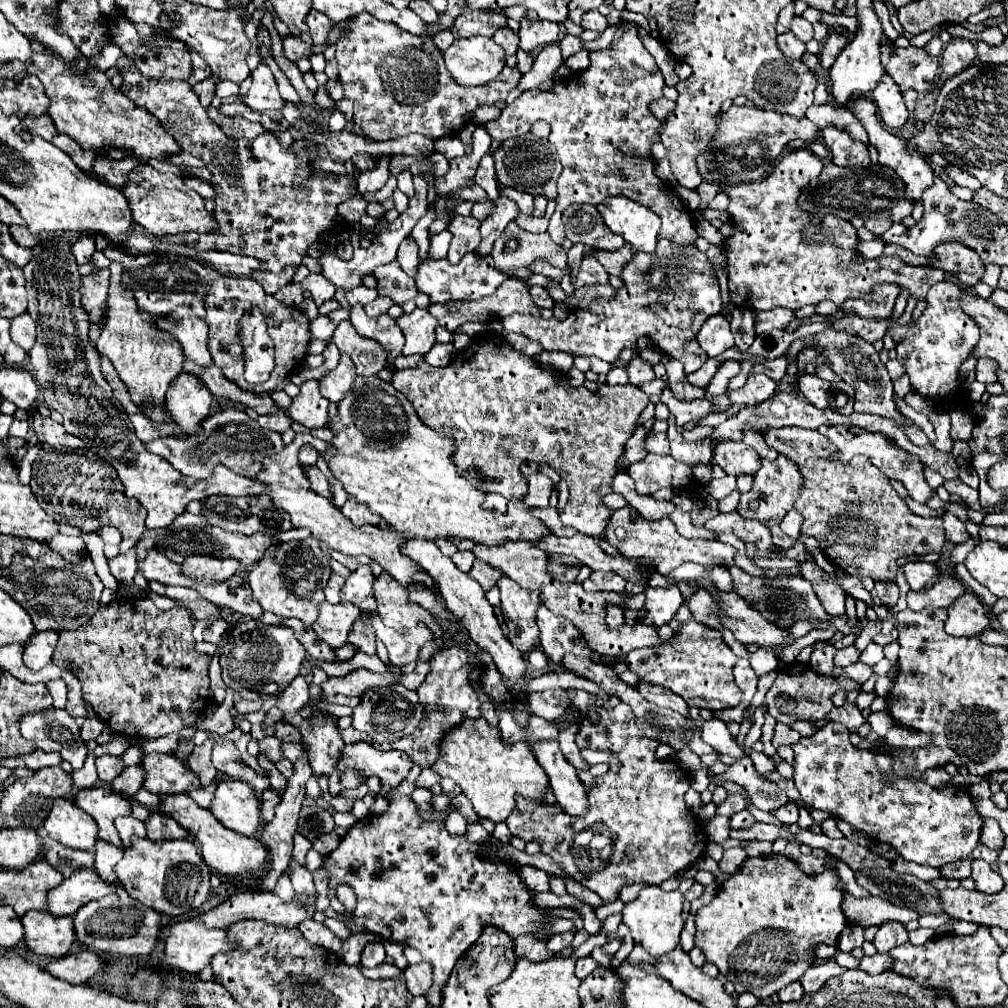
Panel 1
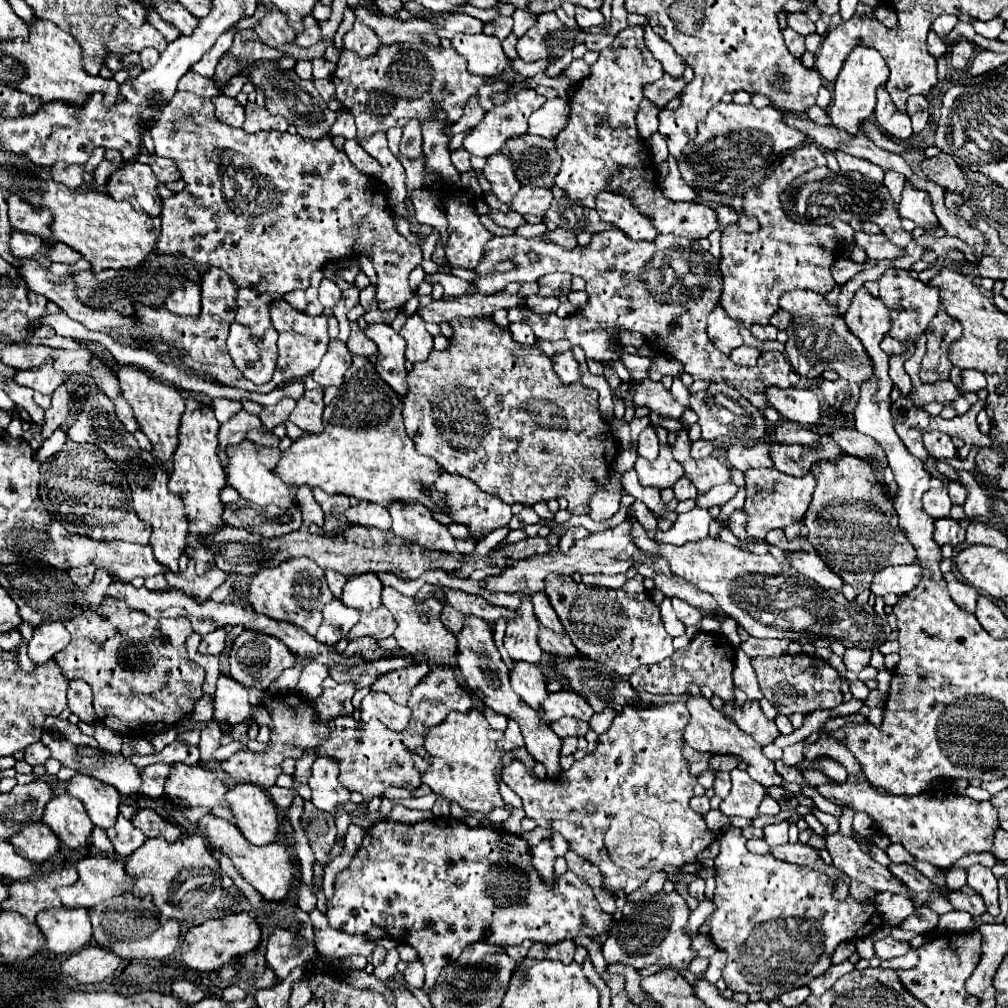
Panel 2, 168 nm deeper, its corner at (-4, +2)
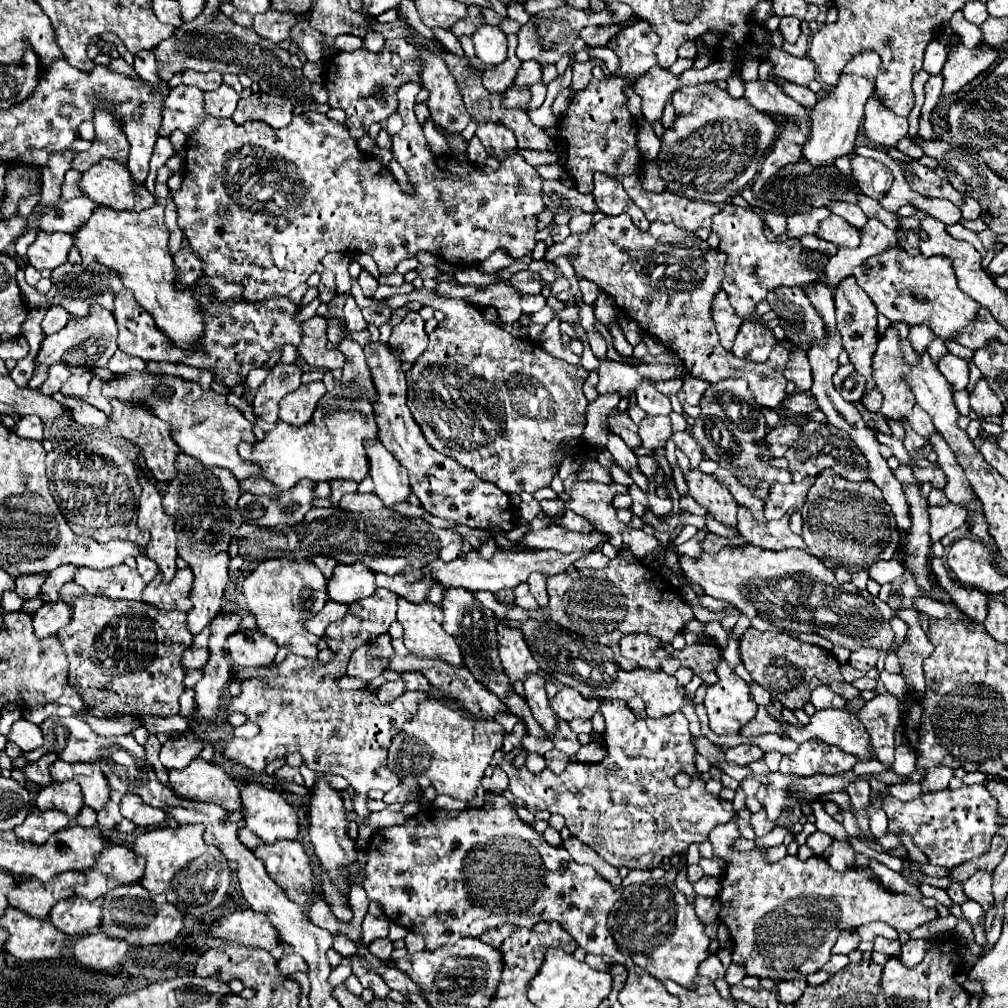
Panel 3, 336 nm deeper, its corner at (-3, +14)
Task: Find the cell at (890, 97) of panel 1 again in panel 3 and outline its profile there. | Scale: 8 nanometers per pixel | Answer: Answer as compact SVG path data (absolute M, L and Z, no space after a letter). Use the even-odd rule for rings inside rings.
M874 93L874 97L866 103L864 129L866 129L868 139L872 139L880 145L894 147L902 137L906 137L908 119L892 113L892 109L888 109L880 101L880 97L876 97L876 93Z

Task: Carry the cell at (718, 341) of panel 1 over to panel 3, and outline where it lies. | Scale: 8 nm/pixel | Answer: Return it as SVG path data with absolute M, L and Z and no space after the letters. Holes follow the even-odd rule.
M718 291L714 301L712 301L712 319L716 323L716 331L720 335L722 347L726 351L730 351L742 321L740 321L740 317L736 317L736 313L734 313L734 309L732 309L724 291Z

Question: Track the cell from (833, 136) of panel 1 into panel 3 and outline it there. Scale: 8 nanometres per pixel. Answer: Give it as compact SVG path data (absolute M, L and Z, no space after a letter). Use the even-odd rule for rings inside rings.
M852 155L852 175L858 179L858 187L864 195L882 199L894 181L892 171L876 159L866 159L860 155Z

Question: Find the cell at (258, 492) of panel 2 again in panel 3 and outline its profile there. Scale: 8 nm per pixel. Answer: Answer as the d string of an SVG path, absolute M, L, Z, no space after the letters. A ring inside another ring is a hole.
M124 373L114 381L104 383L102 389L104 397L122 399L130 403L148 403L148 407L154 411L156 417L172 423L172 437L178 443L178 447L186 453L196 457L206 467L226 467L234 473L234 477L248 479L256 477L260 469L256 465L248 465L248 461L240 461L240 455L236 451L238 443L250 443L256 445L256 435L252 433L252 423L246 421L240 409L226 405L226 397L218 395L214 391L204 393L196 383L180 379L180 377L150 377L148 373Z

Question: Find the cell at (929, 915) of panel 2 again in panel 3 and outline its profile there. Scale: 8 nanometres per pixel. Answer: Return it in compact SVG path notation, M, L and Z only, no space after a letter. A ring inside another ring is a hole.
M736 817L724 825L718 825L710 831L708 841L712 843L712 851L716 857L722 857L726 861L722 885L718 891L722 909L720 909L720 921L728 927L734 947L732 947L732 963L742 965L746 969L746 975L758 977L758 979L772 979L772 981L784 981L798 975L812 975L820 971L828 959L830 949L836 943L836 937L840 931L852 931L860 925L866 925L870 921L884 921L890 927L894 927L898 933L912 931L932 919L938 917L936 909L924 907L920 901L912 899L910 895L894 895L870 873L862 873L856 869L846 871L834 871L826 859L812 857L808 861L800 861L796 855L784 855L780 861L770 863L766 849L752 849L752 851L736 851L732 841L740 837Z

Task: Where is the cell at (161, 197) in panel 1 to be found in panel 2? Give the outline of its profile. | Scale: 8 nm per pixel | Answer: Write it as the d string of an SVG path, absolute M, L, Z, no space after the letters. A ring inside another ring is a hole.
M137 161L109 175L107 195L115 201L129 201L135 209L157 217L161 215L161 197L157 193L157 183L159 181L153 175L151 167Z

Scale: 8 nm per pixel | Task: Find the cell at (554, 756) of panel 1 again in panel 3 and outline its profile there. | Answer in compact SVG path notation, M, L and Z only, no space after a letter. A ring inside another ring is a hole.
M460 587L444 591L442 611L444 611L442 627L444 627L446 633L456 637L456 643L462 649L464 665L470 669L474 679L478 683L482 683L490 693L494 693L500 701L504 701L508 711L512 715L516 715L518 719L532 717L526 699L520 697L514 691L514 687L508 685L508 677L504 677L504 667L500 665L500 657L498 657L498 649L496 649L496 625L498 625L498 619L494 617L494 613L490 609L486 609L482 603L478 603L468 589L460 589Z

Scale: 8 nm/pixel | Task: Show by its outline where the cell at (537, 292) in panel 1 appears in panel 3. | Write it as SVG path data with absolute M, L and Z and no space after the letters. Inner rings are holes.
M524 295L522 297L522 313L526 313L526 315L542 309L544 305L546 305L544 295Z

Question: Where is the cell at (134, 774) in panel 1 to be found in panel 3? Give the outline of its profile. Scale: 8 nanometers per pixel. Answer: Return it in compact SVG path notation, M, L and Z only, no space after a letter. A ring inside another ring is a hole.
M188 733L180 741L166 741L160 751L160 761L166 769L184 769L204 749L204 741Z

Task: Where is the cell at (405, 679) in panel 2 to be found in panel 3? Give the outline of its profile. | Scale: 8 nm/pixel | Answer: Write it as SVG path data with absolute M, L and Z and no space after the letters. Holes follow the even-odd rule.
M402 673L400 677L406 683L406 689L410 691L428 691L430 689L430 683L422 673Z

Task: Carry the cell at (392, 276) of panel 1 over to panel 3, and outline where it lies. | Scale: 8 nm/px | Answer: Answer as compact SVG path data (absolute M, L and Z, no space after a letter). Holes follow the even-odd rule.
M180 83L178 89L172 89L170 113L162 113L162 125L158 133L168 137L172 131L180 129L188 137L184 153L184 181L178 191L172 191L172 201L176 203L178 227L188 239L188 245L196 249L204 273L208 277L222 277L228 283L242 285L242 295L246 301L262 301L276 295L288 295L294 287L306 283L306 279L316 271L316 265L330 251L372 253L380 275L394 273L402 259L414 257L420 249L430 251L452 265L472 265L476 261L484 261L496 249L506 249L512 257L530 255L536 247L536 213L544 209L544 179L530 163L526 163L522 155L510 157L500 169L492 173L482 173L472 163L458 163L452 155L436 157L430 151L422 127L414 115L414 97L418 91L420 85L416 87L414 83L404 83L400 87L398 113L404 125L392 138L393 157L416 189L416 195L408 197L402 193L388 167L384 167L374 155L360 153L348 129L340 123L334 123L324 113L312 111L294 115L292 123L284 129L272 129L270 125L264 125L264 121L236 125L234 121L210 117L204 111L204 93L200 89L184 83ZM276 159L284 161L284 167L280 167L276 173L276 187L264 189L264 193L260 193L260 189L254 189L254 185L262 181L266 165L274 167L272 161ZM492 187L518 187L518 223L512 205L506 211L504 191L492 191Z

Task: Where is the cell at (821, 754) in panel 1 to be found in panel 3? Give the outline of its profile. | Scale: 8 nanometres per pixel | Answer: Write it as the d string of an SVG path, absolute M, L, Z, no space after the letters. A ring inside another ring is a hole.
M962 785L956 791L930 791L906 803L896 797L886 797L882 809L888 815L890 833L908 833L914 845L928 857L932 865L948 869L986 853L1000 819L998 801L988 793L984 785Z

